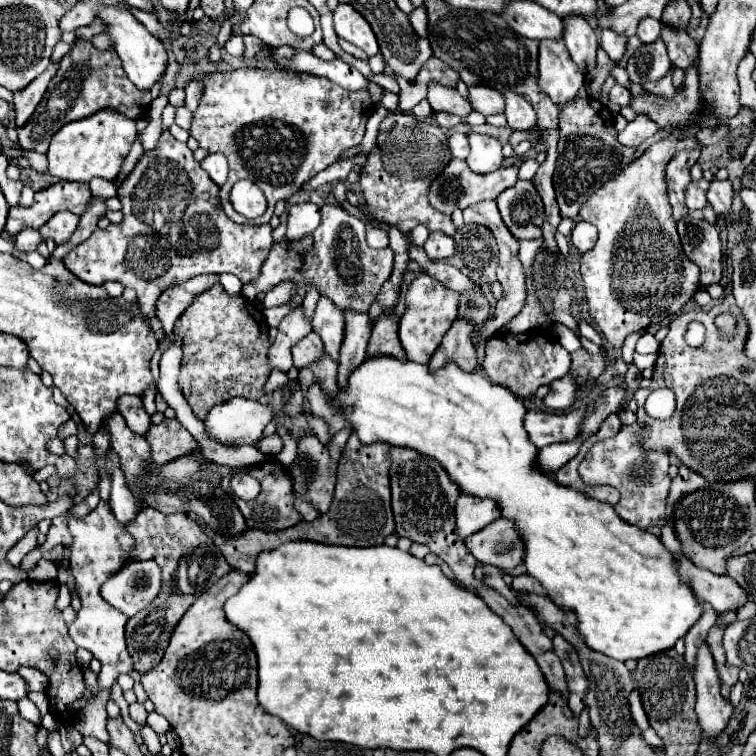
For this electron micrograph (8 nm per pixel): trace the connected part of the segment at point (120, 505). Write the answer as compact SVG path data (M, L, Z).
M116 467L112 471L112 491L110 491L110 509L112 513L116 515L116 521L126 525L130 523L134 517L136 517L136 511L138 511L138 505L132 497L132 493L128 491L126 487L126 479L124 479L124 473L120 467Z

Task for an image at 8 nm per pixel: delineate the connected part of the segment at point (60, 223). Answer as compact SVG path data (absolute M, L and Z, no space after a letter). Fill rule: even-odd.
M60 211L60 213L52 215L52 217L48 219L48 223L44 223L44 225L40 227L40 235L42 235L42 239L48 239L48 237L50 237L50 239L54 239L56 243L64 243L64 241L68 241L70 235L76 231L78 221L80 221L78 215L72 215L72 213L68 213L68 211Z

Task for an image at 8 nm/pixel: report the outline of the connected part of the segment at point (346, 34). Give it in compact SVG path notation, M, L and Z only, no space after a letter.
M340 3L334 11L334 29L338 33L338 37L354 43L356 47L364 49L370 57L380 53L376 35L372 31L372 27L368 25L368 21L352 7L346 3Z

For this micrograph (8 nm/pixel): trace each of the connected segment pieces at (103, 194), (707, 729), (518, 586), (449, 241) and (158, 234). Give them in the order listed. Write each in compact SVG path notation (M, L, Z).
M92 179L90 183L90 191L94 197L100 197L100 199L108 199L108 197L114 197L116 195L116 185L112 181L104 181L104 179Z
M706 643L700 645L694 665L696 665L694 681L696 681L696 693L698 693L696 713L698 713L704 735L716 737L726 727L734 707L720 693L720 689L722 689L720 675L716 671L714 657Z
M524 573L524 575L516 575L512 587L514 587L516 591L532 591L532 593L540 595L540 585L538 585L532 577L528 577L526 573Z
M434 231L434 233L430 233L430 237L426 239L424 249L426 249L426 253L428 253L428 257L430 257L432 261L438 261L438 259L448 259L448 257L452 257L454 251L456 251L456 243L454 243L452 237L448 237L448 235L440 233L440 231Z
M162 131L158 145L140 157L134 171L118 187L118 199L122 201L122 223L110 225L100 235L92 233L88 241L80 243L64 257L64 265L74 277L88 285L104 285L106 281L118 281L126 287L136 289L140 307L144 309L144 315L150 319L152 329L156 331L156 337L160 341L166 335L160 327L160 321L154 317L154 303L162 291L202 273L232 273L238 279L242 279L242 283L248 283L258 277L258 269L268 257L268 251L272 249L272 227L238 225L230 221L224 215L224 209L220 207L216 183L194 159L188 145L176 141L170 135L170 131Z

